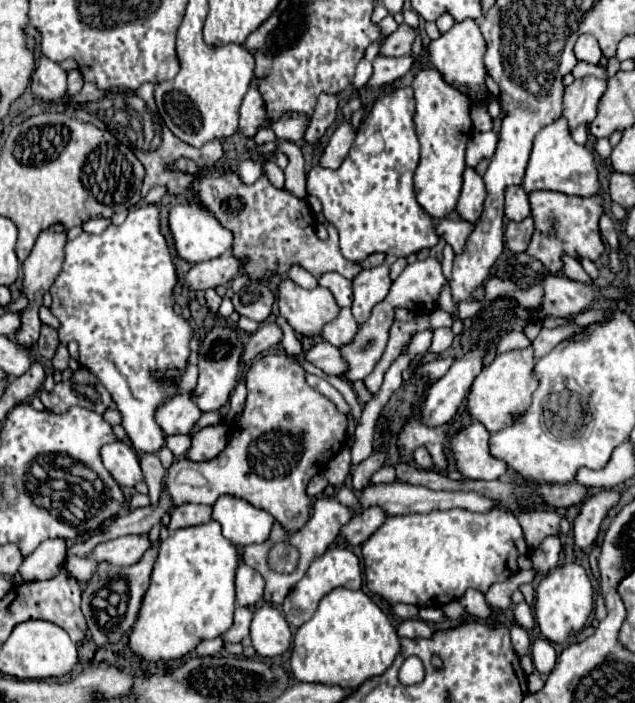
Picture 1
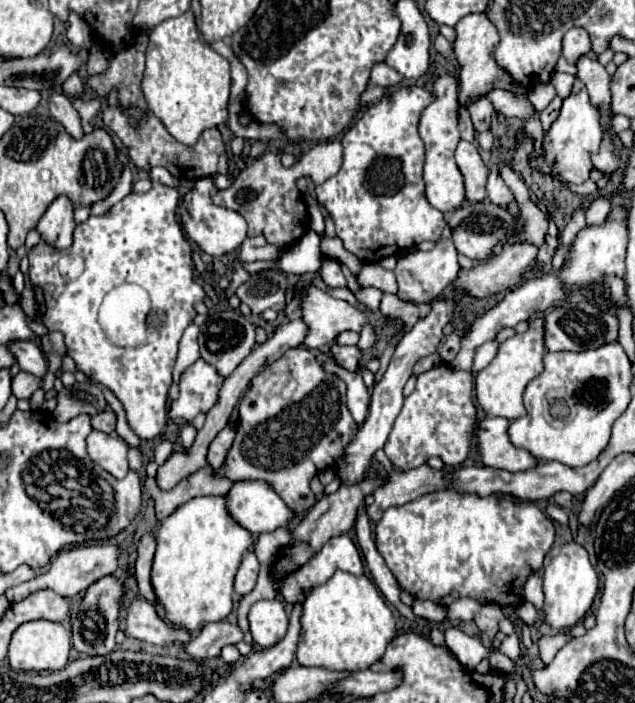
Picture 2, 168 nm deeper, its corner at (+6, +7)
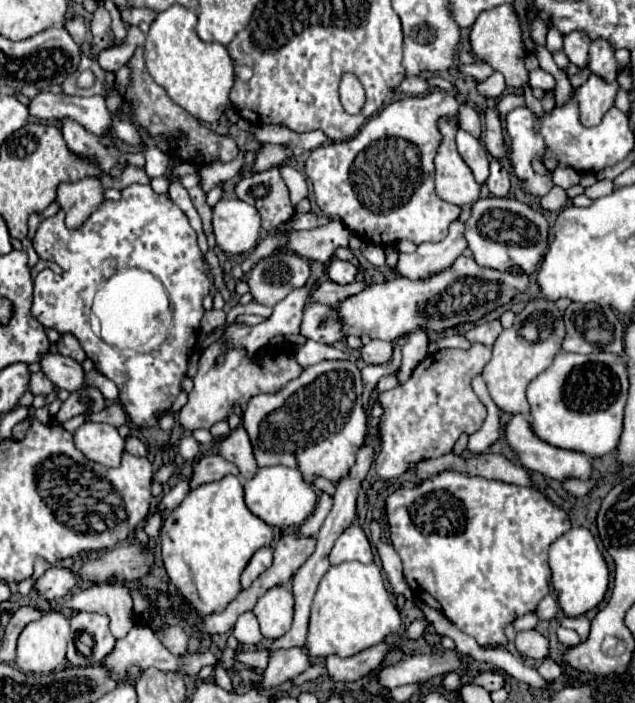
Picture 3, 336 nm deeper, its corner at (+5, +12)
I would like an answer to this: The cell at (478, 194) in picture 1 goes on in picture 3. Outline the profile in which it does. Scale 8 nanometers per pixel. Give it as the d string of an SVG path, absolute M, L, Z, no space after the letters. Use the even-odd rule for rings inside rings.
M461 128L457 130L455 144L457 144L459 156L471 168L475 180L479 180L483 184L487 180L487 176L489 176L489 158L487 158L485 144L479 142L477 138L473 138L469 132L465 132Z

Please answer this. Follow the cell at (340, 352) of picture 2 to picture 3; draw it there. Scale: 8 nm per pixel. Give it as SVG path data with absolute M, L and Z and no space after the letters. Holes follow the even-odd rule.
M371 340L361 348L361 356L367 364L385 364L393 356L393 344L383 340Z

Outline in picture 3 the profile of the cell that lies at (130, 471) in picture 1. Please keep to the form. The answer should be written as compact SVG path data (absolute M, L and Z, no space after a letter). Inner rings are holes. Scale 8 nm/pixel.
M85 422L73 432L75 448L81 450L89 460L103 466L115 468L121 462L125 440L119 436L117 428L111 424Z

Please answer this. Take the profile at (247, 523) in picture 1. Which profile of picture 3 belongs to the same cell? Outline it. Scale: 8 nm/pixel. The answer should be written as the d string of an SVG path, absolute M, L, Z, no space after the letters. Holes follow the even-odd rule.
M289 466L261 468L259 476L255 476L245 484L245 504L251 508L251 512L255 512L255 516L267 520L267 524L277 528L303 524L303 520L313 514L317 500L319 494L315 486L305 482L303 474L297 468L289 468Z

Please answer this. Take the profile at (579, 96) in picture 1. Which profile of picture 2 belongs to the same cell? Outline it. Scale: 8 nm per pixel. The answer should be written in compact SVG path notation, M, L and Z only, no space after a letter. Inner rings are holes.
M580 57L578 63L578 73L576 77L586 85L588 95L590 95L590 103L600 107L604 115L608 115L608 105L610 105L610 75L606 73L604 65L600 65L598 61L592 61L588 57Z

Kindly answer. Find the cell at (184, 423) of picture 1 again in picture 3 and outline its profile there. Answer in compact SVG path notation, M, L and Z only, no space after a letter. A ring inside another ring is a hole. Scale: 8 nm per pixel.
M227 342L211 344L199 360L199 372L193 378L193 390L189 392L189 402L179 412L179 422L185 430L193 432L197 428L211 428L215 422L227 420L233 414L233 406L247 404L257 394L279 392L287 382L297 378L303 366L295 360L295 348L287 342L277 346L265 346L261 352L249 354L243 348L229 346ZM225 352L225 362L215 366L215 358Z

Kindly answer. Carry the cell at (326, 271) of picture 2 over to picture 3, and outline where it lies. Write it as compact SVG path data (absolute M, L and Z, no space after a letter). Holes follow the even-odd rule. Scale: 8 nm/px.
M335 258L335 260L331 260L331 264L327 264L327 274L329 274L329 280L333 280L337 284L349 284L357 276L357 266Z

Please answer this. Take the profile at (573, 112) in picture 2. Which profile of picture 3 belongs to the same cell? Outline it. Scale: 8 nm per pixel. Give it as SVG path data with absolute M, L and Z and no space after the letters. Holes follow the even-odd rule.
M591 74L589 80L575 90L575 100L579 102L581 120L587 126L599 124L603 114L613 106L619 90L619 82L605 82L601 76Z

